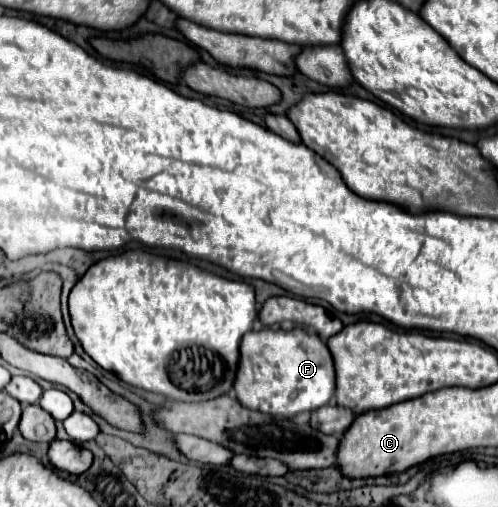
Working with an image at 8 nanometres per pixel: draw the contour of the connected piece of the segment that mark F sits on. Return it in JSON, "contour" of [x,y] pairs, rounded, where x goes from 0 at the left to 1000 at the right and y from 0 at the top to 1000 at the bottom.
{"contour":[[[604,647],[592,651],[544,651],[500,655],[484,671],[484,710],[472,750],[476,789],[496,809],[520,809],[544,821],[588,824],[604,813],[629,813],[673,777],[673,722],[665,694],[637,659],[620,659]]]}

